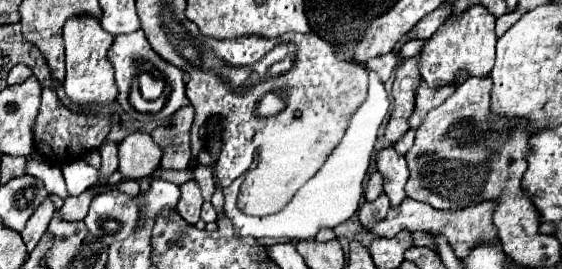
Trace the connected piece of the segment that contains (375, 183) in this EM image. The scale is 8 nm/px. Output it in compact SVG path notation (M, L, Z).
M374 171L368 177L366 189L364 189L364 197L366 197L366 201L374 201L380 193L384 193L384 189L382 189L382 175L378 171Z

